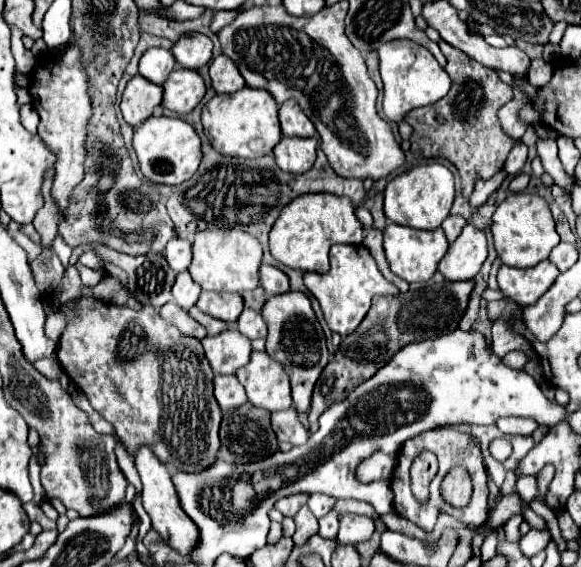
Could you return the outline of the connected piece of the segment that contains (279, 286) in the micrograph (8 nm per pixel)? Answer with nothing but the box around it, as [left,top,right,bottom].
[259,266,289,296]

